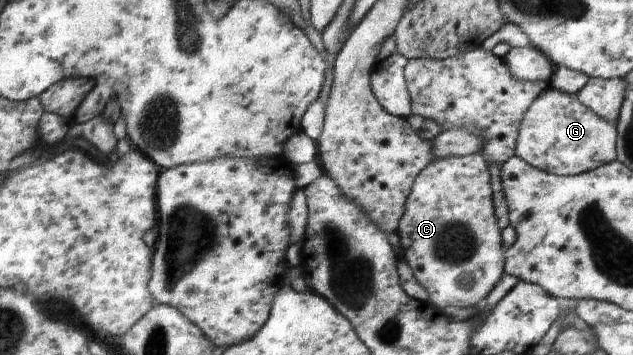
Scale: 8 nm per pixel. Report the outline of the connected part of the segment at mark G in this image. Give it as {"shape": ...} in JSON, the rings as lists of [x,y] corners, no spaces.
{"shape":[[[548,88],[534,106],[530,106],[530,114],[526,114],[526,122],[522,122],[522,142],[518,142],[518,157],[536,167],[537,170],[548,171],[554,175],[574,176],[589,173],[600,166],[617,160],[617,131],[615,124],[598,118],[576,96],[564,94],[556,89]]]}

